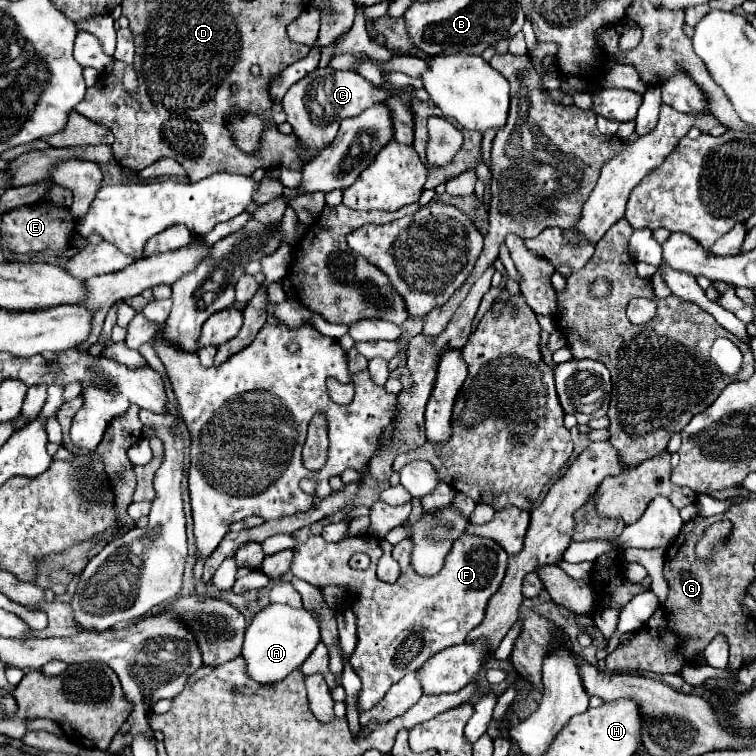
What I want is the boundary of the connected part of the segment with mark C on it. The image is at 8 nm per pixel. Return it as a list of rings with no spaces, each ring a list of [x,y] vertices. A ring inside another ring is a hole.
[[[318,68],[310,74],[306,74],[302,80],[292,84],[292,88],[282,98],[282,108],[288,116],[288,122],[294,128],[294,136],[298,138],[302,146],[300,160],[314,160],[320,150],[324,150],[328,144],[332,144],[338,126],[342,120],[358,116],[368,106],[388,100],[394,96],[392,90],[376,90],[368,80],[364,80],[356,72],[338,72],[332,68]],[[328,112],[328,114],[326,114]]]

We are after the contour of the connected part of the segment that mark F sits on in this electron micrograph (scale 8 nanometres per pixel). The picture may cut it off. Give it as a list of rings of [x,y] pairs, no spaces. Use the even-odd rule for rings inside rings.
[[[364,534],[346,538],[334,544],[324,542],[322,536],[310,536],[294,552],[290,572],[312,586],[336,586],[346,594],[355,596],[352,610],[356,614],[358,644],[350,656],[350,666],[362,680],[358,692],[358,712],[374,708],[404,674],[416,672],[428,656],[462,644],[466,634],[480,624],[490,596],[500,586],[508,554],[494,540],[464,534],[454,540],[442,570],[436,576],[420,576],[410,564],[412,540],[402,540],[394,546],[392,558],[400,564],[400,578],[394,584],[382,582],[376,576],[376,562],[380,558],[378,538]],[[364,552],[372,564],[368,570],[352,570],[348,560],[352,554]]]

